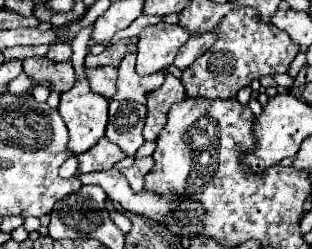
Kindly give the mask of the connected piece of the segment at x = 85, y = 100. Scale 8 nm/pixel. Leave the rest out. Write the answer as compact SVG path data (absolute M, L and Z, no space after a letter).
M93 25L84 28L72 42L70 46L74 48L74 56L72 56L72 66L76 70L76 84L64 92L60 96L60 106L58 106L58 112L62 114L66 126L68 126L68 132L70 132L70 142L68 142L68 148L74 152L74 154L82 154L86 150L90 150L92 146L98 144L98 140L104 136L104 130L106 130L106 124L108 124L108 100L100 94L94 94L90 90L90 82L86 78L86 68L84 68L84 58L88 54L88 42L90 42Z

